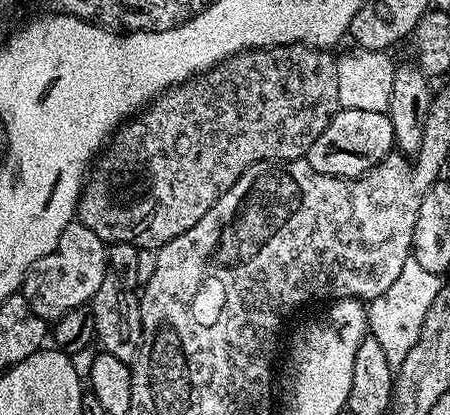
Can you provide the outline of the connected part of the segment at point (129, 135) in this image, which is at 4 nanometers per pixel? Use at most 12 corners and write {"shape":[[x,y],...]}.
{"shape":[[238,52],[119,125],[79,196],[158,250],[262,160],[304,159],[338,59]]}

